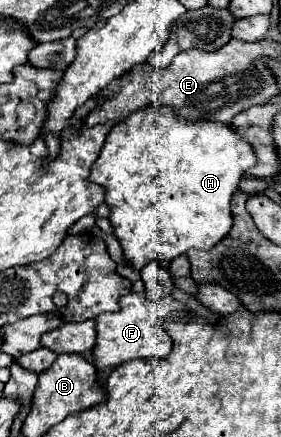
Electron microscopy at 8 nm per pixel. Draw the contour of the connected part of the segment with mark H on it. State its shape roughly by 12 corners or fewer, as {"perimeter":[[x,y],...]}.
{"perimeter":[[148,106],[88,180],[142,270],[232,228],[254,166],[230,124]]}

